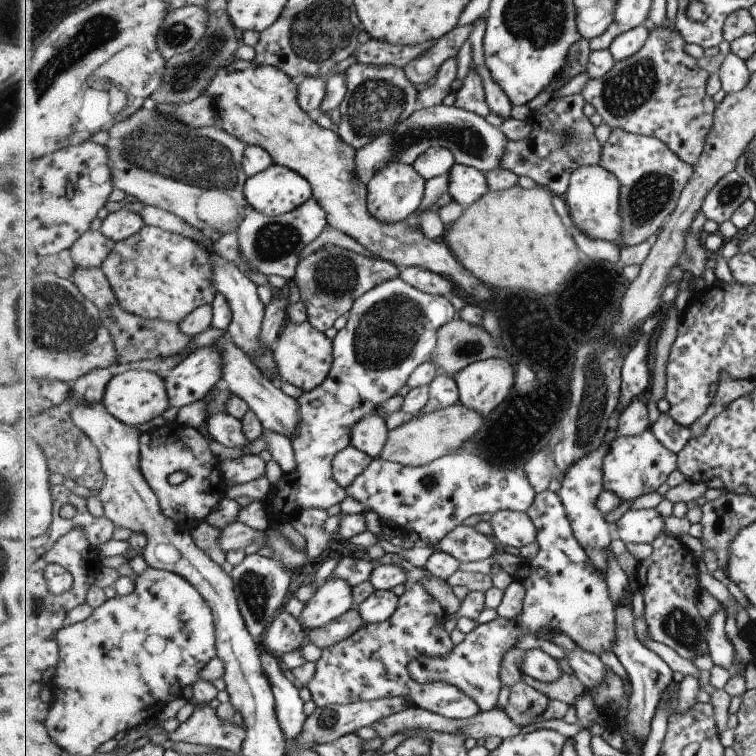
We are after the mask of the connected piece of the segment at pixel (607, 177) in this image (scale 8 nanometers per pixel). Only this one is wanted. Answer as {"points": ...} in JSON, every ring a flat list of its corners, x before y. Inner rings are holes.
{"points":[[602,165,583,166,572,174,570,190,566,193,566,205,574,225,589,239,611,242,617,248,627,246,623,242,623,216,621,216,621,180]]}

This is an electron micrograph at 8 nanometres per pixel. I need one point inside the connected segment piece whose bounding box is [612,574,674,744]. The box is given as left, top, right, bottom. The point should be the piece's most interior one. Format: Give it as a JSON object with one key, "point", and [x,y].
{"point":[649,675]}

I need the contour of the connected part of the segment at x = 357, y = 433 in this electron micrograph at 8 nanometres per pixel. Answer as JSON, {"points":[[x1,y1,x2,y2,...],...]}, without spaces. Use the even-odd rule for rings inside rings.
{"points":[[377,414,365,416,351,430,351,445,370,454,373,458,377,458,387,444,389,432,390,428,381,416]]}

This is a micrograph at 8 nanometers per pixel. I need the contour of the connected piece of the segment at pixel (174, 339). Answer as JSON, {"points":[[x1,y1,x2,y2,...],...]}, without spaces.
{"points":[[76,268,72,282,81,290,87,300,91,300,101,313,103,323,115,340,115,350,119,354,119,364,127,364,138,360,153,360,153,358,169,358,181,354,193,342,193,336,187,336,177,322,167,320,148,320,137,314,131,314,121,308,118,297,103,272,102,268]]}

